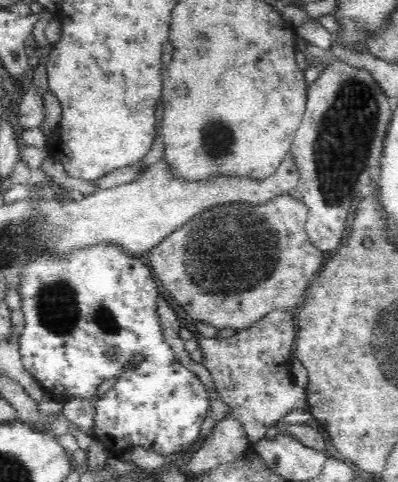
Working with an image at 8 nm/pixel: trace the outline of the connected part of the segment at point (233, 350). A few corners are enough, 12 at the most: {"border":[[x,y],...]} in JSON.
{"border":[[298,306],[203,349],[212,391],[253,446],[293,409]]}

